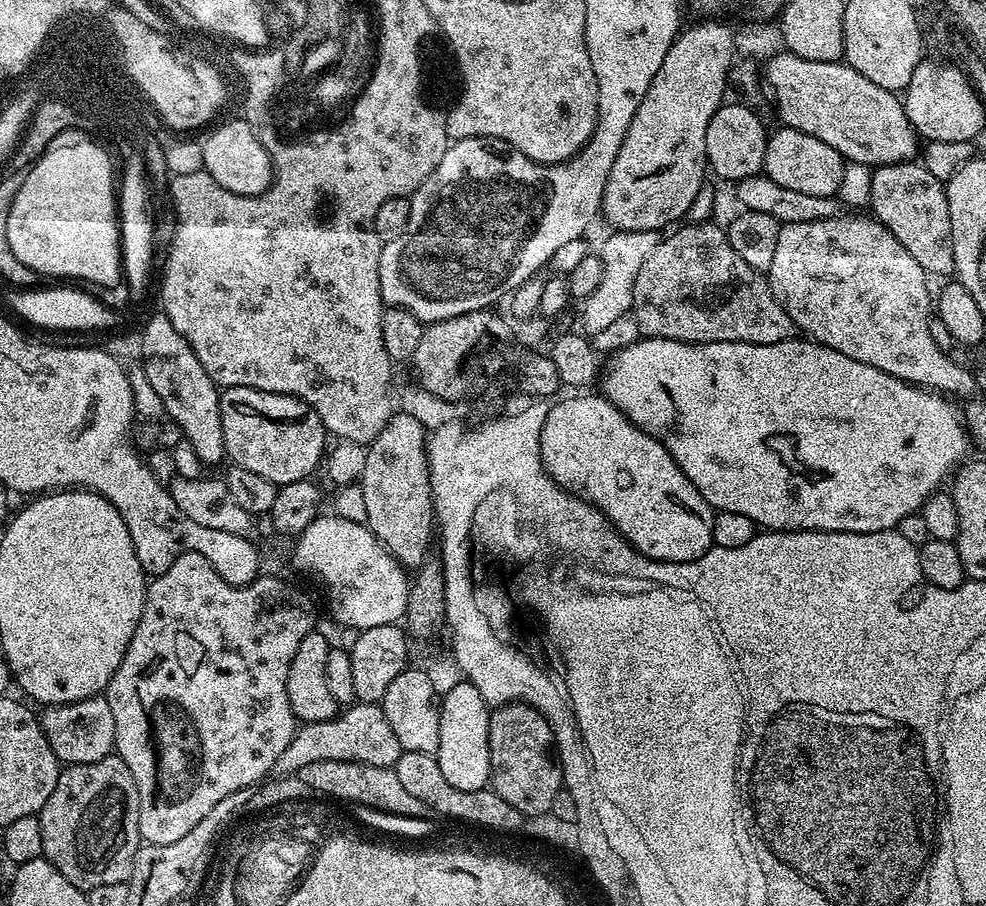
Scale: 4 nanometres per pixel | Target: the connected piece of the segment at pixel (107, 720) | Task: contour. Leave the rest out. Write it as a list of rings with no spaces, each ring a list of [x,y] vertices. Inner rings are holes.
[[[103,695],[73,704],[53,704],[45,707],[38,719],[61,765],[89,764],[113,755],[116,746],[114,714],[110,714],[110,706]]]

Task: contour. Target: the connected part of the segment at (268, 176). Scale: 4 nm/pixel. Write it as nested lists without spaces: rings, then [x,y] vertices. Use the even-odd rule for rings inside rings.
[[[247,119],[232,120],[229,124],[224,124],[221,128],[213,127],[208,137],[202,140],[204,149],[204,167],[203,171],[211,174],[214,182],[218,182],[218,186],[222,186],[226,190],[230,190],[239,196],[261,196],[272,184],[274,169],[272,160],[268,156],[268,152],[264,149],[264,143],[258,139],[255,131],[249,126]]]

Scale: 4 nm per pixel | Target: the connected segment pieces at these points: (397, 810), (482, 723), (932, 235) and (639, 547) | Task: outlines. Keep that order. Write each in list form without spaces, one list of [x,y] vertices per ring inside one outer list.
[[[326,760],[302,766],[298,775],[302,782],[306,782],[306,786],[310,786],[313,794],[320,795],[321,792],[322,795],[333,796],[336,800],[349,800],[352,806],[359,806],[364,810],[383,812],[389,816],[424,818],[429,815],[428,807],[402,787],[395,767],[370,766],[357,760]]]
[[[461,682],[454,685],[445,696],[443,693],[439,706],[440,741],[434,755],[442,766],[442,774],[446,774],[446,782],[450,782],[450,786],[458,786],[458,790],[485,787],[492,775],[488,749],[489,704],[482,698],[482,694],[478,694],[474,685]]]
[[[923,163],[879,165],[872,173],[870,212],[906,246],[910,258],[914,258],[926,274],[944,276],[955,269],[948,194],[941,180],[930,174]]]
[[[588,394],[569,395],[572,396],[569,400],[560,400],[549,407],[540,435],[540,461],[545,472],[565,493],[575,494],[597,508],[612,528],[641,555],[672,564],[701,560],[713,547],[714,510],[653,436],[631,424],[604,395],[584,395]]]

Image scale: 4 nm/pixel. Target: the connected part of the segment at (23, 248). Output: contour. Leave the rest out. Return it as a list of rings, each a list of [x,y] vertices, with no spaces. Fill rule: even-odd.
[[[88,140],[56,147],[49,147],[44,153],[39,179],[18,190],[18,198],[14,198],[14,206],[10,206],[10,250],[14,250],[18,262],[30,266],[41,277],[73,276],[92,284],[112,284],[122,276],[118,196],[112,188],[112,160],[102,145]],[[48,180],[77,180],[77,184],[51,184]]]

